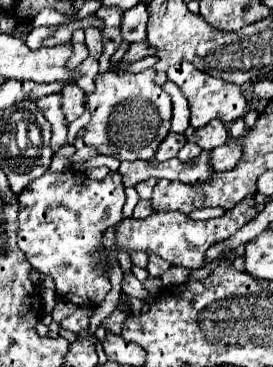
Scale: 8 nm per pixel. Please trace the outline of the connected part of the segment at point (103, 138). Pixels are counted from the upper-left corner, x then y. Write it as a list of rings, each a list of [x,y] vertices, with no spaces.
[[[154,69],[140,73],[106,71],[94,79],[96,89],[84,97],[84,107],[92,119],[84,127],[84,143],[94,147],[100,155],[116,157],[118,161],[150,161],[158,145],[166,139],[172,119],[170,95],[154,83]]]

